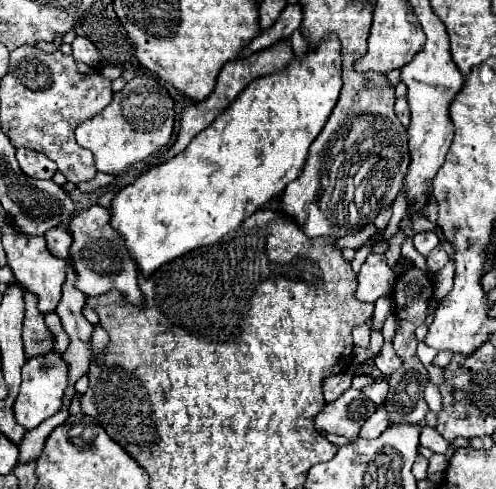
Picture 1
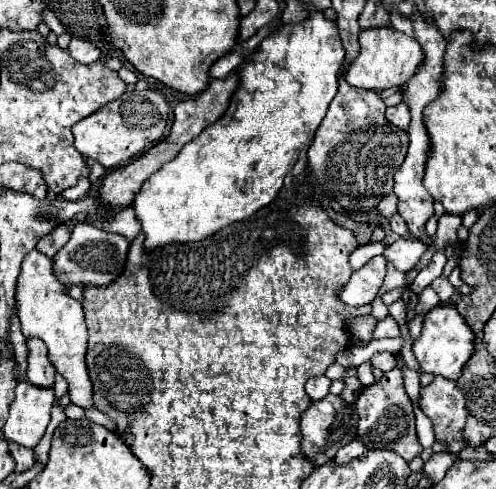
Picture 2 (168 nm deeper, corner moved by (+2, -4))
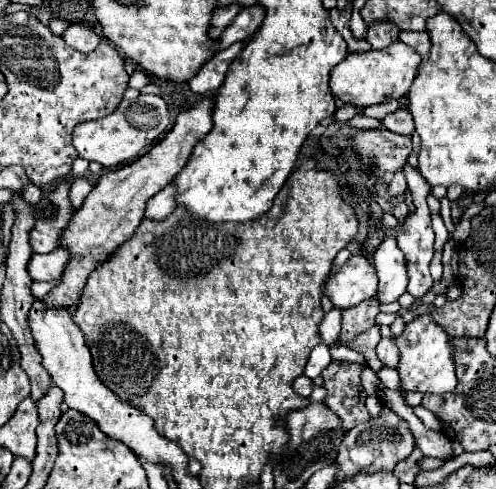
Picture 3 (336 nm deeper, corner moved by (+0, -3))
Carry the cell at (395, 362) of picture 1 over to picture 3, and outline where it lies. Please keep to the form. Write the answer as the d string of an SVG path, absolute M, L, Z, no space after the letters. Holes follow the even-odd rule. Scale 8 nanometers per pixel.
M381 339L377 345L377 357L385 367L397 369L399 367L399 349L395 347L393 339Z

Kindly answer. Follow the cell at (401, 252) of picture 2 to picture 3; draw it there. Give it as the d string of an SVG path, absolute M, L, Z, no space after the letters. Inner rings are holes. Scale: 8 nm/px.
M385 237L373 253L373 265L379 275L379 301L391 303L407 291L407 265L405 255L399 251L395 237Z

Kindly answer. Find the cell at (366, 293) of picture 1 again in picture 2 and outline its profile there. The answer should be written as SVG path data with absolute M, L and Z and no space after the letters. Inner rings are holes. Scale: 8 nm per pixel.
M375 256L371 258L363 268L355 270L349 278L349 282L341 288L339 298L347 306L365 306L371 304L377 296L379 286L383 284L383 278L387 274L385 268L385 258Z

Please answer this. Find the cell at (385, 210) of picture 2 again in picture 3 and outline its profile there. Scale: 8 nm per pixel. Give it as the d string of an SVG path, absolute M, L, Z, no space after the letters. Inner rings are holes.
M397 171L393 175L393 181L389 183L389 195L397 197L397 195L405 193L405 189L407 189L407 183L405 183L405 177L403 177L403 171Z

